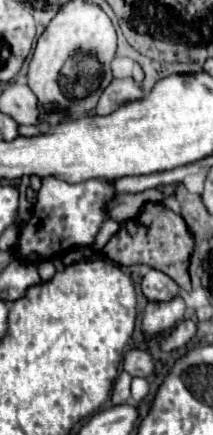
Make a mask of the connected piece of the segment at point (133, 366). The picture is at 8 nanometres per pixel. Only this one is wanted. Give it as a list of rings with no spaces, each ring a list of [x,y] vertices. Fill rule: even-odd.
[[[132,349],[124,357],[124,371],[132,377],[150,377],[154,373],[154,359],[142,349]]]

